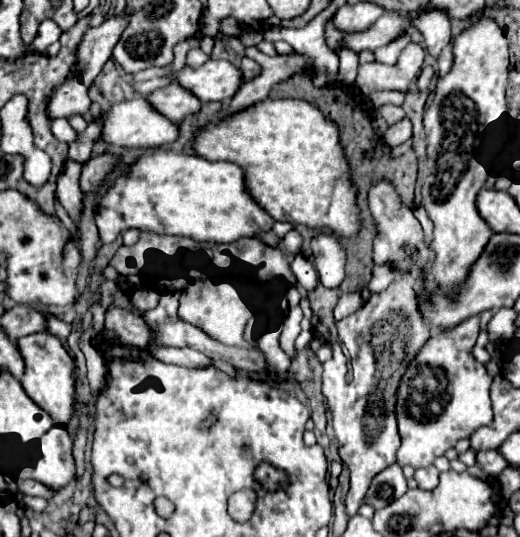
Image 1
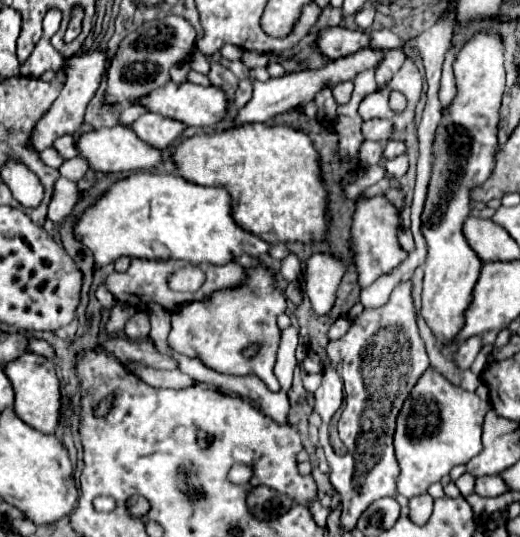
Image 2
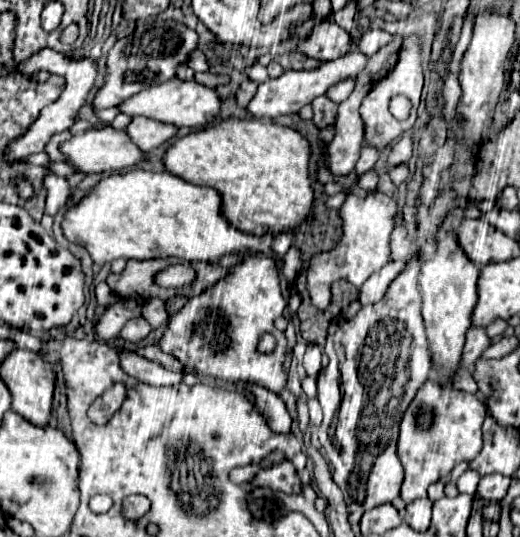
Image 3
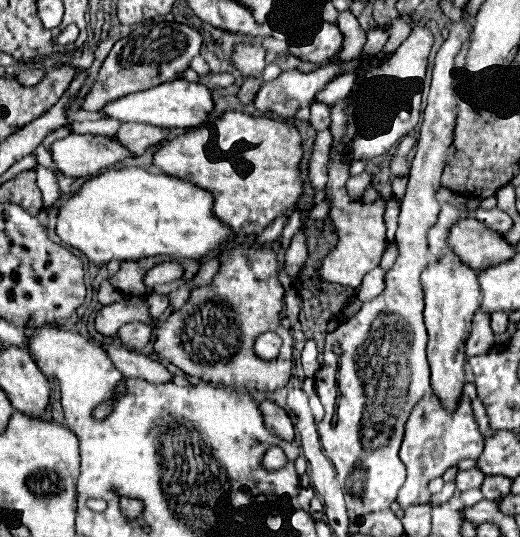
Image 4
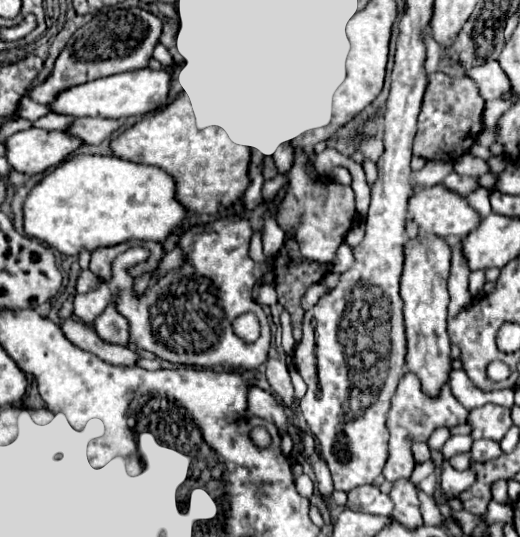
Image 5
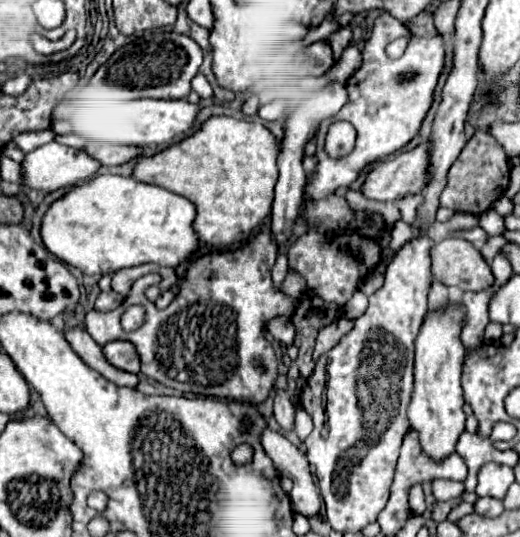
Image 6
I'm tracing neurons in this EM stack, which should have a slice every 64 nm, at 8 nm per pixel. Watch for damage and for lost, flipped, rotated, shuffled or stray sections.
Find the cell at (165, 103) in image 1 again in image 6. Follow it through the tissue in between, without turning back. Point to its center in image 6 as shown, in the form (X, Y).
(110, 155)

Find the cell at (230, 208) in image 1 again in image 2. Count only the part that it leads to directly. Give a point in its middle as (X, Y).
(145, 216)

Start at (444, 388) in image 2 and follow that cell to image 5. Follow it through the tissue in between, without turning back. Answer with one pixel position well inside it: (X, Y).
(415, 417)

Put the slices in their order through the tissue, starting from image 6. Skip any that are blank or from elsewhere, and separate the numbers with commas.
6, 5, 4, 3, 2, 1

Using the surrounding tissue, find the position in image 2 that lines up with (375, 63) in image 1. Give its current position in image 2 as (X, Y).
(370, 89)

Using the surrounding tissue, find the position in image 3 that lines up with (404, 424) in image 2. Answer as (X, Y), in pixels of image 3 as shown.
(404, 424)

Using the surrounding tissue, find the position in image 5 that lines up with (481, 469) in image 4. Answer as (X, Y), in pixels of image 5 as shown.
(467, 434)

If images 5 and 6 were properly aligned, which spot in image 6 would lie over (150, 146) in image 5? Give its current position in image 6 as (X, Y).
(180, 174)

